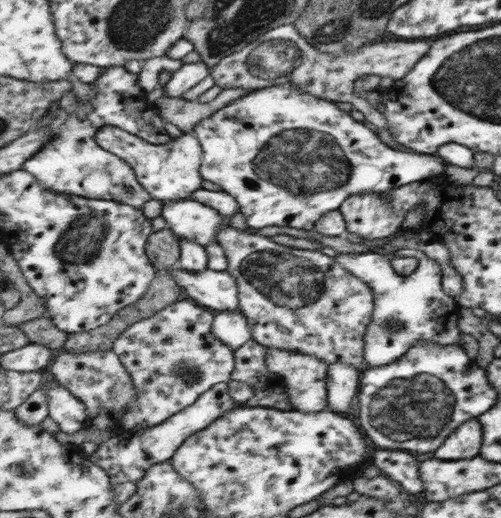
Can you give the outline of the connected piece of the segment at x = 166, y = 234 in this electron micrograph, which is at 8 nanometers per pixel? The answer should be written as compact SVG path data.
M158 216L154 218L154 232L146 244L150 262L158 267L158 270L166 271L166 268L171 268L178 264L180 256L180 243L177 237L169 228L167 222Z

